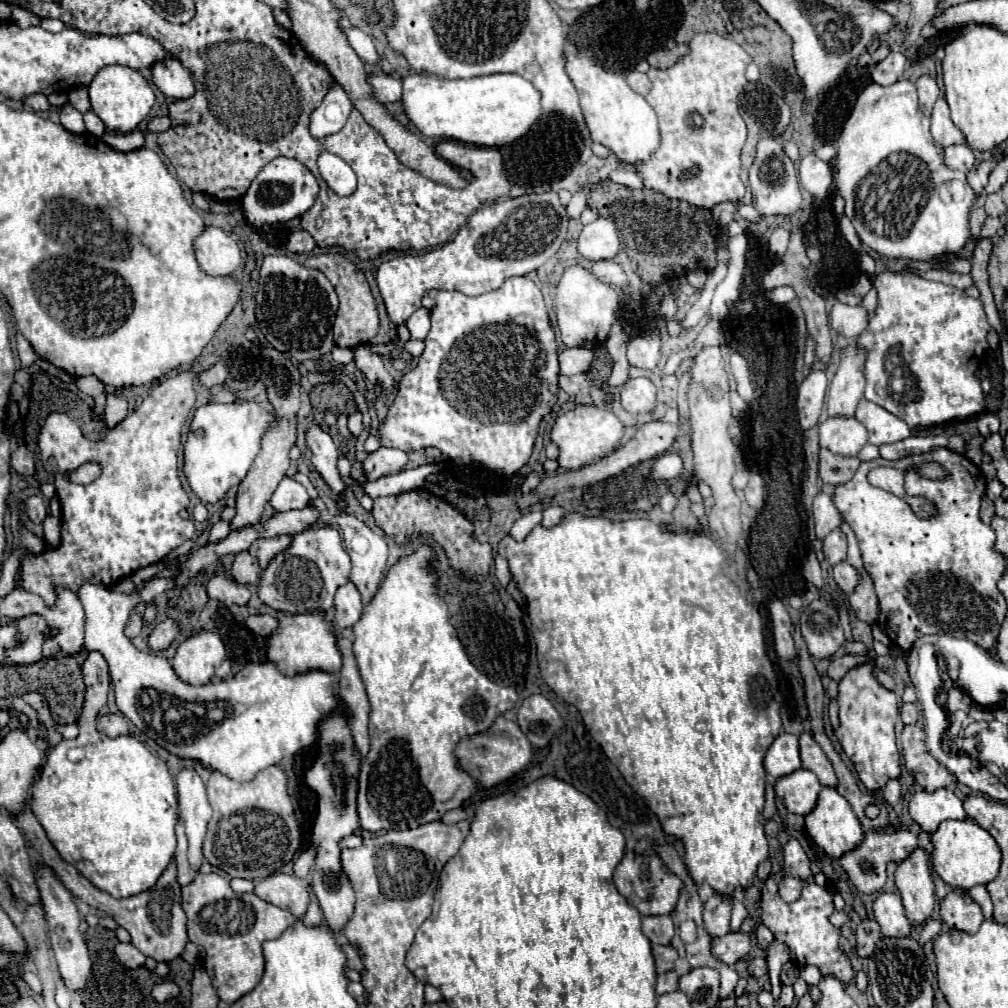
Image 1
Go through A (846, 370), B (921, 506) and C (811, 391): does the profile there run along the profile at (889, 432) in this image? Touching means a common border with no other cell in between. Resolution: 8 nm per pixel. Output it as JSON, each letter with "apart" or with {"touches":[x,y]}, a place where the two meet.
{"A":{"touches":[857,405]},"B":"apart","C":"apart"}

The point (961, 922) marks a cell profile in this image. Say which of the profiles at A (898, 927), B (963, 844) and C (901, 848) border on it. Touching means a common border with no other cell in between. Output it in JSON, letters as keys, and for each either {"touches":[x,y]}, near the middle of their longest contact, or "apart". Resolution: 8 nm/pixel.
{"A":"apart","B":{"touches":[960,889]},"C":"apart"}

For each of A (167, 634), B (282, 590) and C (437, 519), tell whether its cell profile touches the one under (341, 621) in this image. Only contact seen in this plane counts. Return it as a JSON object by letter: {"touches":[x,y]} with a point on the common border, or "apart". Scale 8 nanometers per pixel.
{"A":"apart","B":{"touches":[335,592]},"C":"apart"}

